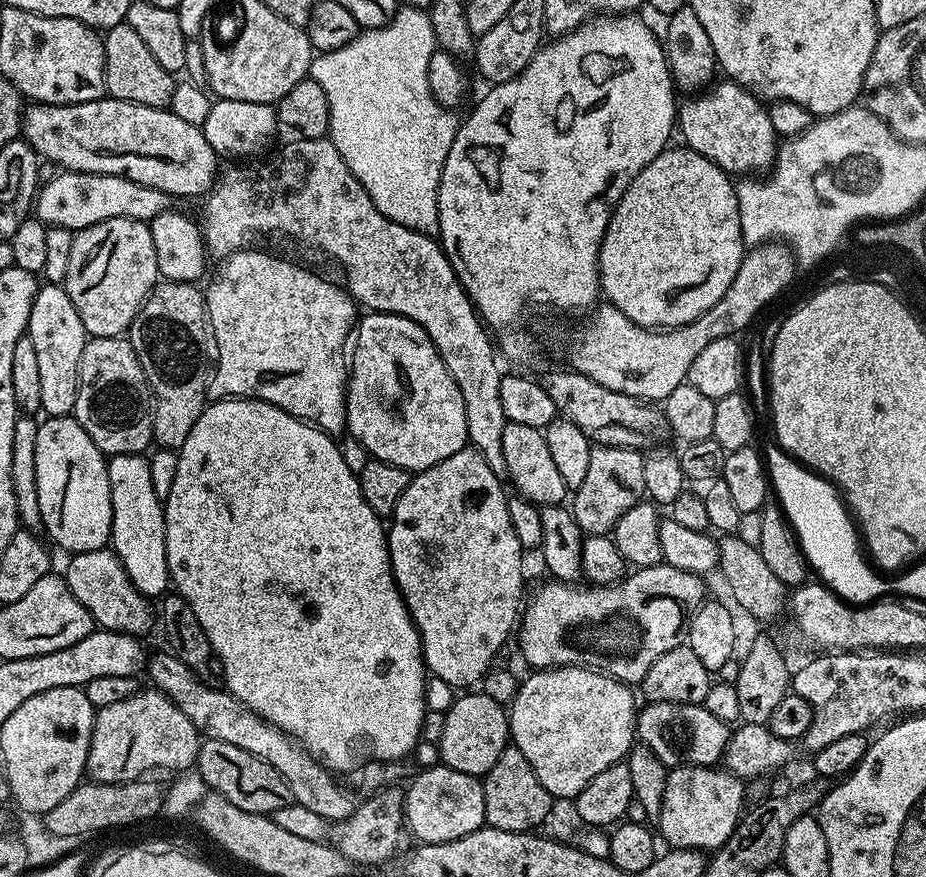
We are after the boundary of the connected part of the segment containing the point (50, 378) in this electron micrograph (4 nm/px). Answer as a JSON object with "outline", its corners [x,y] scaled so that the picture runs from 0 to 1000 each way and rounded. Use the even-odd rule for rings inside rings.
{"outline":[[[54,323],[40,327],[28,381],[32,390],[37,390],[37,400],[41,408],[41,423],[45,434],[43,463],[46,473],[75,473],[81,466],[84,454],[86,414],[93,380],[89,372],[89,363],[84,363],[84,353],[80,353],[80,344],[76,344],[69,327]]]}

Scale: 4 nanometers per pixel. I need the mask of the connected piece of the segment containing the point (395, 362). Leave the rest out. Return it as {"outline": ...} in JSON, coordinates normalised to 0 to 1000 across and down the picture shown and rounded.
{"outline":[[[398,355],[393,359],[388,361],[382,374],[382,392],[384,388],[384,397],[389,401],[378,406],[375,496],[391,504],[401,523],[436,534],[442,540],[459,538],[464,531],[486,522],[486,518],[495,518],[495,513],[505,506],[503,463],[499,458],[499,449],[456,372],[420,356]]]}

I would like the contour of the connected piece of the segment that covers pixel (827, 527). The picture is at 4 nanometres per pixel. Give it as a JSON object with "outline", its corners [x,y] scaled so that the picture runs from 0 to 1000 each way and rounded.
{"outline":[[[860,534],[855,543],[837,544],[836,561],[842,564],[840,569],[841,578],[851,595],[855,600],[855,605],[864,615],[864,623],[868,627],[868,637],[873,640],[876,651],[881,652],[887,662],[897,670],[908,684],[915,684],[925,691],[932,691],[949,685],[956,678],[955,675],[961,670],[961,666],[954,661],[940,644],[933,640],[933,634],[929,631],[929,620],[924,617],[924,602],[920,599],[920,593],[916,590],[916,584],[911,580],[909,571],[903,567],[903,561],[886,543],[880,543],[877,538],[871,538],[868,534]]]}

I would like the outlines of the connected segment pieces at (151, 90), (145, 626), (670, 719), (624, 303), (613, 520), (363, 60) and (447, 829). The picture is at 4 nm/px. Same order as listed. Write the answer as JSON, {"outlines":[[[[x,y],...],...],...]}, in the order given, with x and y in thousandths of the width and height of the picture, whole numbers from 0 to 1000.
{"outlines":[[[[138,26],[124,27],[111,38],[112,47],[112,99],[123,114],[135,114],[153,121],[181,123],[191,98],[187,83],[175,80],[166,62],[154,50],[153,42]]],[[[113,623],[96,629],[84,629],[77,635],[73,649],[67,652],[69,662],[76,668],[80,682],[97,696],[100,708],[109,717],[118,721],[135,721],[138,725],[154,726],[154,721],[164,716],[166,693],[161,681],[154,680],[140,664],[132,641],[126,636],[120,624]]],[[[697,802],[687,818],[688,843],[722,876],[740,871],[774,872],[789,839],[789,829],[757,803]]],[[[733,168],[718,169],[715,176],[711,176],[711,180],[706,180],[706,185],[702,185],[702,189],[698,189],[687,200],[685,208],[680,208],[680,212],[674,218],[672,226],[665,231],[665,236],[661,238],[661,246],[657,250],[654,267],[650,271],[648,282],[648,331],[651,341],[667,353],[672,353],[672,358],[676,358],[676,363],[680,363],[680,367],[694,374],[720,376],[738,369],[747,369],[749,363],[754,363],[759,356],[767,353],[767,349],[771,349],[771,344],[775,344],[775,340],[780,340],[780,335],[784,335],[784,326],[788,326],[788,322],[793,322],[793,312],[797,312],[806,286],[792,202],[787,197],[781,196],[771,185],[767,185],[767,180],[758,180],[758,176],[754,176],[748,169]]],[[[653,506],[640,510],[637,532],[629,554],[620,559],[616,570],[618,590],[624,595],[627,608],[636,611],[654,611],[665,601],[667,591],[680,582],[680,577],[697,569],[695,520],[685,511],[668,511]]],[[[436,7],[431,10],[428,22],[417,30],[390,35],[389,40],[382,43],[382,48],[374,48],[374,52],[369,52],[365,57],[344,60],[338,67],[335,79],[335,90],[343,94],[343,98],[348,98],[348,103],[352,103],[352,116],[356,116],[356,144],[354,145],[353,158],[357,160],[359,165],[365,171],[365,176],[369,176],[369,180],[374,185],[374,189],[378,189],[382,203],[387,203],[387,208],[391,208],[391,212],[395,217],[395,221],[400,221],[404,235],[408,239],[413,239],[413,244],[417,244],[417,249],[421,249],[443,262],[458,265],[464,270],[470,270],[475,262],[473,217],[475,216],[475,204],[482,185],[482,176],[486,176],[486,166],[490,166],[490,157],[495,145],[494,129],[489,124],[479,123],[474,119],[464,103],[464,89],[462,88],[464,65],[472,57],[473,51],[469,43],[465,17],[459,10]]],[[[472,873],[462,876],[436,903],[436,937],[454,962],[487,960],[524,943],[525,910],[523,895],[499,878]]]]}

